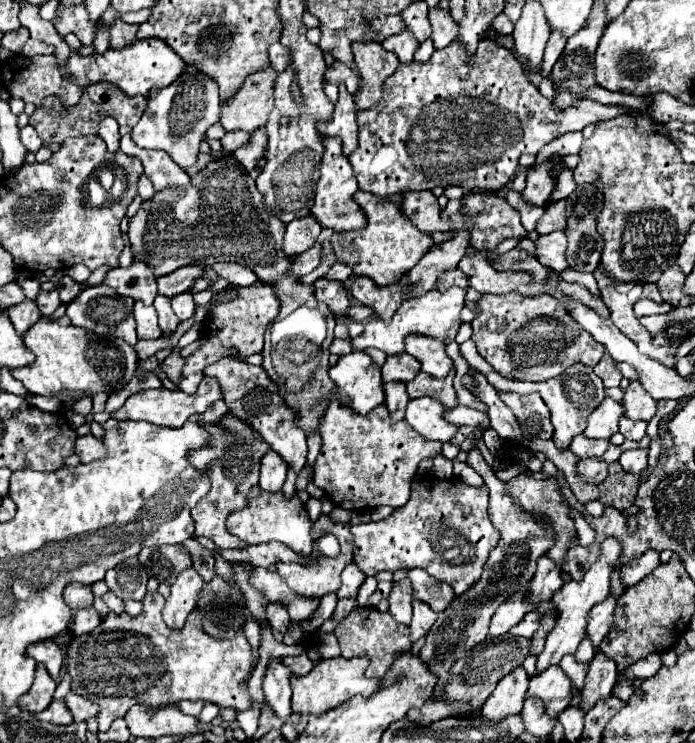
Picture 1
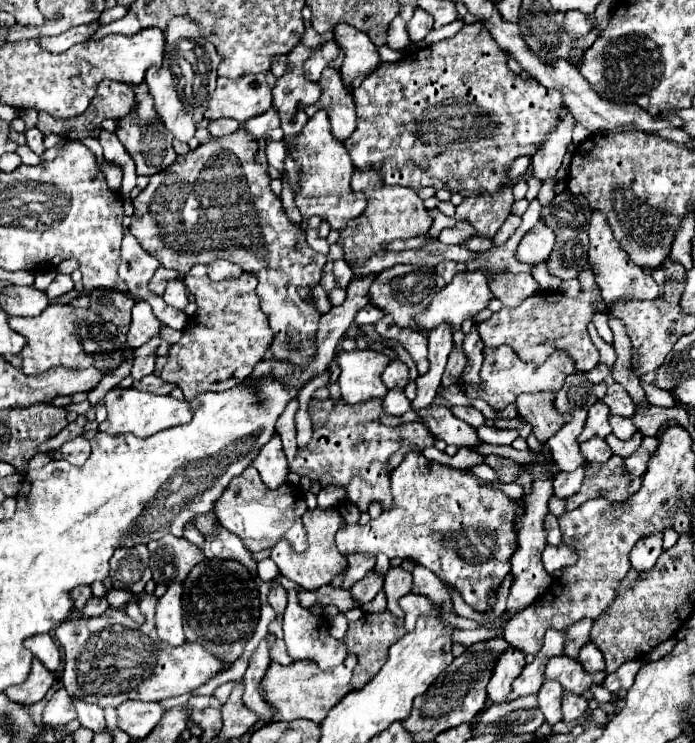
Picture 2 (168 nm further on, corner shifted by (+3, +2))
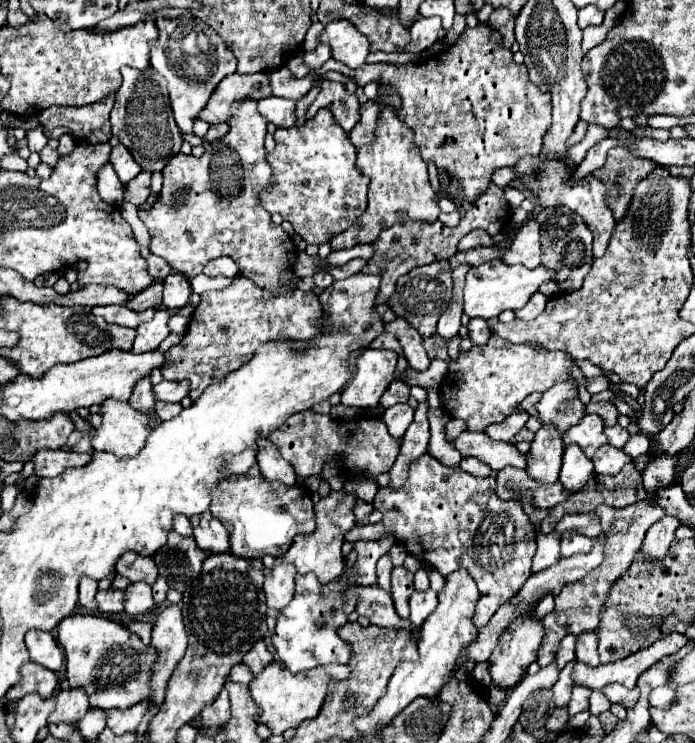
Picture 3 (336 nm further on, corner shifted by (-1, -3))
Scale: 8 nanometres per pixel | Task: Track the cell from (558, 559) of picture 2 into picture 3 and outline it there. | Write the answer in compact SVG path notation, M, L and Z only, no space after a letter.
M570 531L570 535L562 535L560 539L560 557L572 557L572 555L578 555L578 553L590 553L594 541L584 537L584 535L578 535L574 531Z

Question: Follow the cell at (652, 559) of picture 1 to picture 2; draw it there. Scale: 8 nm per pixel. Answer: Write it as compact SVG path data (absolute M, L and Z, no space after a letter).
M650 534L636 542L636 546L630 552L630 562L634 570L646 572L654 566L654 562L662 554L662 536L664 534Z

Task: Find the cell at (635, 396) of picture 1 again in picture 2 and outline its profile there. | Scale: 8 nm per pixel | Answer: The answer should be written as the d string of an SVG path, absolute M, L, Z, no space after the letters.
M618 384L608 386L602 402L610 408L610 414L626 416L626 418L630 418L634 414L634 402L632 402L632 398Z

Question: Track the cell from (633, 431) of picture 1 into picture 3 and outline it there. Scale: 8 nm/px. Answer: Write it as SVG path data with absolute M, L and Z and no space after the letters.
M612 425L612 427L606 427L606 437L608 437L608 443L614 445L614 447L624 447L626 441L630 439L630 433L626 429L622 429L620 425Z

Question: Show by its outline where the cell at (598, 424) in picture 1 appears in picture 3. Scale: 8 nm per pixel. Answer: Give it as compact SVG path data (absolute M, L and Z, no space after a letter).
M586 415L582 423L578 423L578 427L570 427L570 431L566 431L562 439L564 445L576 443L590 459L596 453L596 449L608 441L604 435L604 421L600 415Z

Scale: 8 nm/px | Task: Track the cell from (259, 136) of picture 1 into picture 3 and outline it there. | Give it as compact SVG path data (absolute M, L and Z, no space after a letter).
M266 97L258 101L260 115L274 127L292 127L294 125L294 101L282 97Z

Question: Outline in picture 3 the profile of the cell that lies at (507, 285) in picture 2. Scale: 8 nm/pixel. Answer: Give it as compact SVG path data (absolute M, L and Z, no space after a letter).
M536 291L536 293L528 299L528 303L526 303L522 309L516 309L514 313L516 313L518 319L526 319L526 321L530 321L530 319L538 317L538 315L544 311L546 301L548 301L546 295L542 295L540 291Z

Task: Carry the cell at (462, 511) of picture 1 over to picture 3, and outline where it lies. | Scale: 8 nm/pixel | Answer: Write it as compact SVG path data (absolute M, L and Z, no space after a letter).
M424 453L410 465L408 479L400 489L378 489L374 507L382 511L382 521L378 521L376 525L356 525L346 533L344 541L356 543L364 539L380 541L392 537L396 545L402 545L422 565L438 569L444 577L458 569L466 569L480 591L480 599L476 603L474 613L474 625L478 629L486 627L486 623L498 609L498 603L502 603L502 599L510 599L510 595L514 595L514 591L518 591L518 587L522 587L522 583L530 577L530 563L536 553L536 535L530 535L530 517L524 513L522 505L516 499L502 501L496 495L494 477L474 477L460 467L446 467L430 453Z

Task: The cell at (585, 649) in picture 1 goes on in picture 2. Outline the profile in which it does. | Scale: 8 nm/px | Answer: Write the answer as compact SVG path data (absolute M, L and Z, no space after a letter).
M599 685L591 686L590 691L592 692L594 699L596 699L598 702L612 702L614 704L615 711L618 710L618 706L615 703L612 694L606 688L604 688L603 685L601 685L601 687L599 687Z

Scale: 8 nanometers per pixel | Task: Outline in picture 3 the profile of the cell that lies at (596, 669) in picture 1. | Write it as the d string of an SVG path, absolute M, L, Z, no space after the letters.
M586 633L580 635L576 641L576 659L590 665L590 667L598 667L600 665L600 655L598 655L598 639L596 633Z

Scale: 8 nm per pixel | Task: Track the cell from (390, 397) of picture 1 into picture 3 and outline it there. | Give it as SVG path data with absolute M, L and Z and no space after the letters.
M396 403L384 411L382 421L388 425L392 437L402 437L408 425L412 423L412 417L414 417L414 409L408 403Z

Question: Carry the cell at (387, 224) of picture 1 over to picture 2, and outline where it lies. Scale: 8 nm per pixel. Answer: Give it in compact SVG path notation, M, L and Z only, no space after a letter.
M356 168L352 174L352 188L370 194L366 194L366 210L356 220L350 220L344 230L340 230L340 238L336 242L344 250L344 258L350 266L364 264L372 254L382 250L384 242L420 236L432 226L432 218L416 191L402 186L386 186L376 168Z

